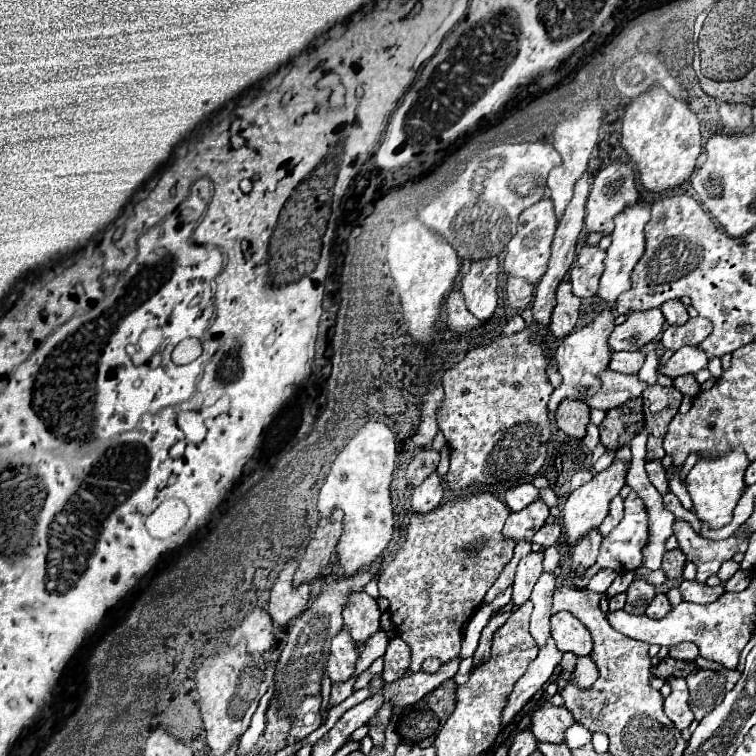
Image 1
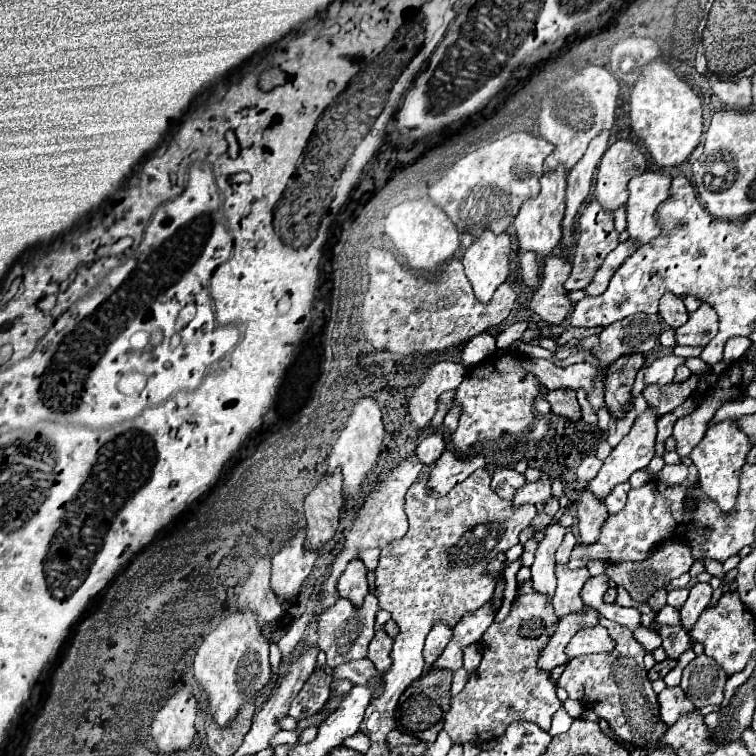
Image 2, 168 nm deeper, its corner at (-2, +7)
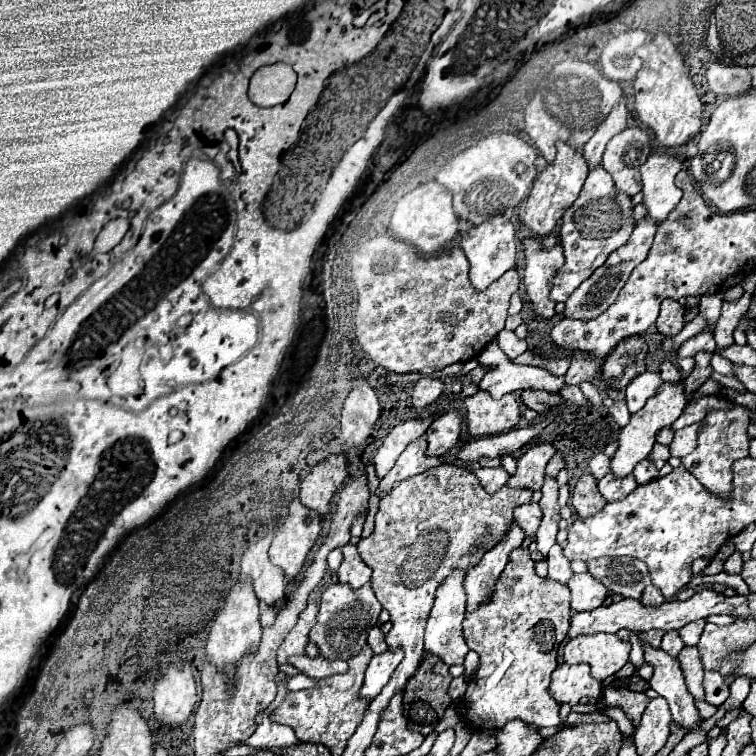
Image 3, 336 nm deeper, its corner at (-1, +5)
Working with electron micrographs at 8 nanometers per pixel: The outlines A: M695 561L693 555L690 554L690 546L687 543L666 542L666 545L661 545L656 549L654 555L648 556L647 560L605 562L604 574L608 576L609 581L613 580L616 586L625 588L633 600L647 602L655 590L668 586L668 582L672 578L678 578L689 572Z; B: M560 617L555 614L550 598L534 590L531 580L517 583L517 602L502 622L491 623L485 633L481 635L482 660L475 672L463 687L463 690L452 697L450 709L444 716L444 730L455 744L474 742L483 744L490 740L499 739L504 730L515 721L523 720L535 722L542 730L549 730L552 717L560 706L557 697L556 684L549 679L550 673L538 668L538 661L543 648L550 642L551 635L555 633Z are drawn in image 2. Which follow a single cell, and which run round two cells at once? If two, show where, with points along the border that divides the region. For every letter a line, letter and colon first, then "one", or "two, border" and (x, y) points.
A: one
B: one

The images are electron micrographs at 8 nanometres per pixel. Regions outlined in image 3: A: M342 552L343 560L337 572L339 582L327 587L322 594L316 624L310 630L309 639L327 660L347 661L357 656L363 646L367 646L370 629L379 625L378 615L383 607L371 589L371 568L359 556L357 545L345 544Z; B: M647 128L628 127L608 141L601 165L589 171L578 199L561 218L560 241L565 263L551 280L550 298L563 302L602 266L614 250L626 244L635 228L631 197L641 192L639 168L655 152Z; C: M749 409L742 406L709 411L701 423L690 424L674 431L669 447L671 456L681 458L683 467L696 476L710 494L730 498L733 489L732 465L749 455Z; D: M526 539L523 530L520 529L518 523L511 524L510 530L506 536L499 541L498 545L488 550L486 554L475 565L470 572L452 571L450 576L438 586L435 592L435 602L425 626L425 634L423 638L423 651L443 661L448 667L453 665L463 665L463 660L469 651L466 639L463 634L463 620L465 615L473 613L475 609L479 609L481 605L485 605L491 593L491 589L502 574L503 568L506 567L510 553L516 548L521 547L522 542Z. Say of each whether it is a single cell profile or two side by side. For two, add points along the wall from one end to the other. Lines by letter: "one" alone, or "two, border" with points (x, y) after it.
A: two, border (338, 582), (348, 583), (353, 588), (368, 583)
B: two, border (600, 165), (609, 173), (614, 188), (618, 192), (622, 191), (630, 197)
C: two, border (701, 423), (697, 431), (695, 447), (681, 459)
D: two, border (466, 572), (462, 583), (465, 594), (465, 614)

